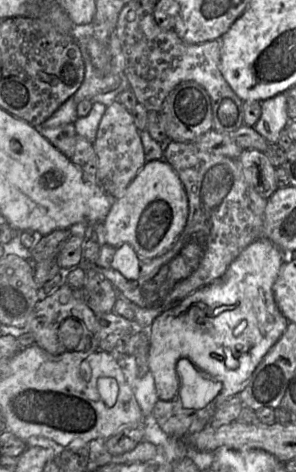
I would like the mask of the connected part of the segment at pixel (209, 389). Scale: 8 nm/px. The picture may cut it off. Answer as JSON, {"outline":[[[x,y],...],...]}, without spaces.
{"outline":[[[187,358],[176,364],[179,378],[179,396],[185,408],[201,409],[221,392],[223,385],[216,378],[200,370]]]}

